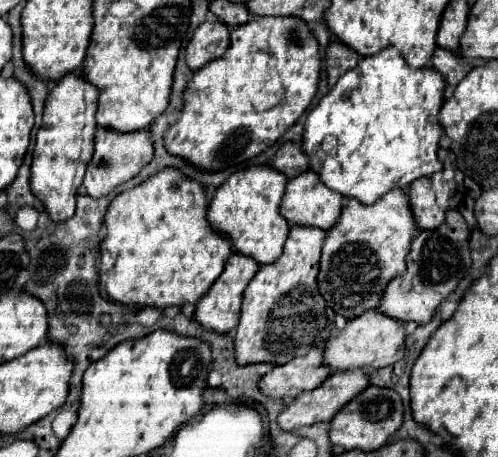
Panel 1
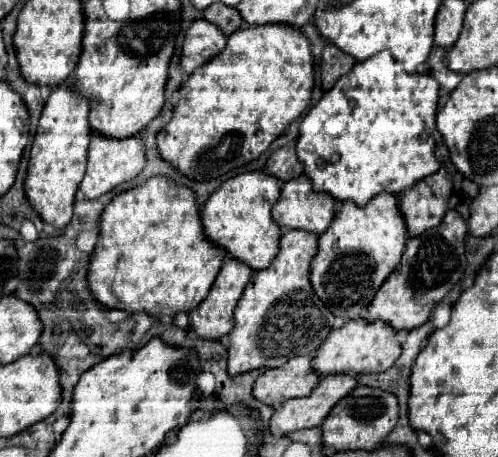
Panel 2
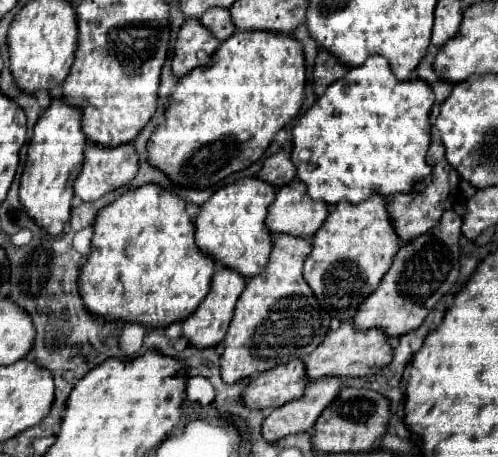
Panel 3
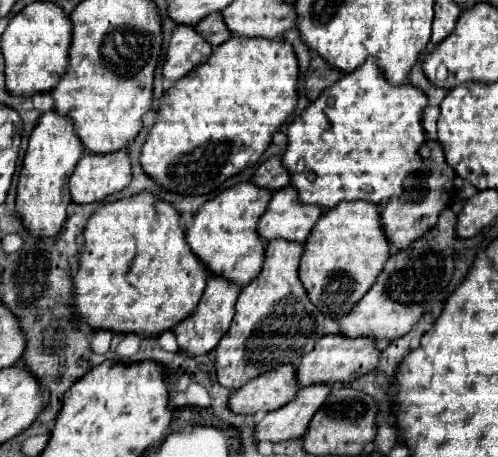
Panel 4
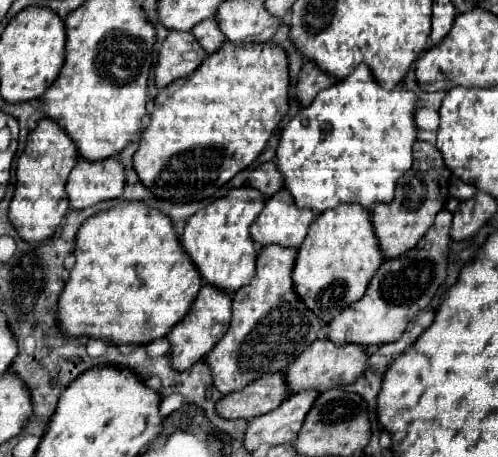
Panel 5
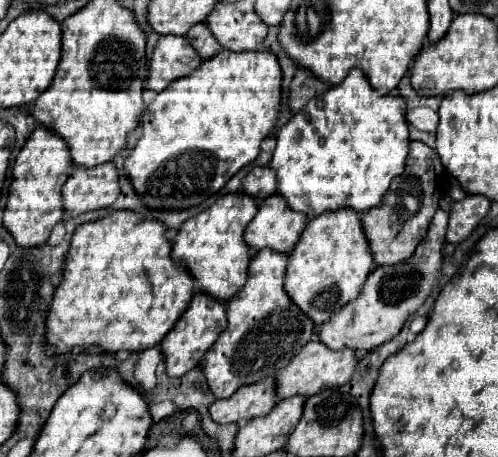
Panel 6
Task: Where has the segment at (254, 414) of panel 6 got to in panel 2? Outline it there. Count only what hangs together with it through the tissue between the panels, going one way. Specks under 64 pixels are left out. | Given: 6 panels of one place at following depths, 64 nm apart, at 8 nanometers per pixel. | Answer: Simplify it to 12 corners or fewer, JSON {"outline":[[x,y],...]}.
{"outline":[[314,356],[264,370],[254,396],[270,406],[308,396],[320,382]]}

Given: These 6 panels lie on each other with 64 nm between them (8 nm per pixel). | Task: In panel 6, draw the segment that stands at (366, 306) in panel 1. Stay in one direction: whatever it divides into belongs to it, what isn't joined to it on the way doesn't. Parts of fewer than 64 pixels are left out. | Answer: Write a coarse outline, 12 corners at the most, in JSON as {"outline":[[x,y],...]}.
{"outline":[[352,208],[308,222],[286,292],[316,324],[374,268]]}

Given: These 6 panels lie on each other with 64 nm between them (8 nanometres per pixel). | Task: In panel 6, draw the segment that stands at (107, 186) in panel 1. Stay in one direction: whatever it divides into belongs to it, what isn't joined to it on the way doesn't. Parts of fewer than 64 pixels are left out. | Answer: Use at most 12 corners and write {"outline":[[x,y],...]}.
{"outline":[[114,162],[74,166],[62,186],[70,216],[112,206]]}

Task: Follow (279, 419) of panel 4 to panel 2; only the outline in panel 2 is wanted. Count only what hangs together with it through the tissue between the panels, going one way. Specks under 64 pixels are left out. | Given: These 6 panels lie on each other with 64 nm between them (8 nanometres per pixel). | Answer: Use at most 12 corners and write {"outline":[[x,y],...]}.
{"outline":[[326,374],[310,396],[284,402],[270,420],[274,436],[320,426],[358,380]]}

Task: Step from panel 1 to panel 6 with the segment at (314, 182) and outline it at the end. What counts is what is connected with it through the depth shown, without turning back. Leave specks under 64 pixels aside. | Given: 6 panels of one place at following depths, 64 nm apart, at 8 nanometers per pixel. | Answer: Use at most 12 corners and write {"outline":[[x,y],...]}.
{"outline":[[273,194],[244,232],[252,250],[292,252],[306,224]]}

